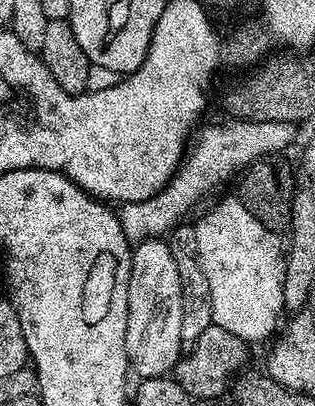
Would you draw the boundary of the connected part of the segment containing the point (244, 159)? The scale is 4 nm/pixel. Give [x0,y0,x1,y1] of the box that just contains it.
[117,119,289,244]

